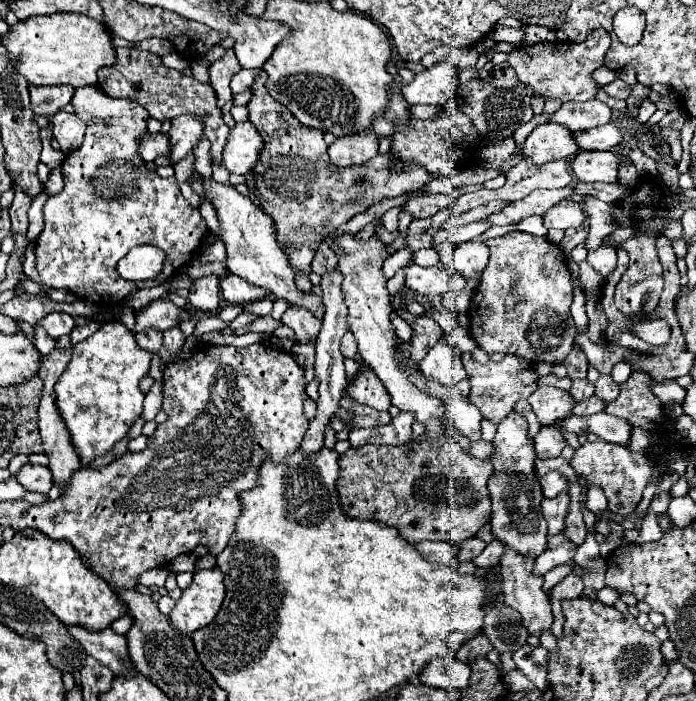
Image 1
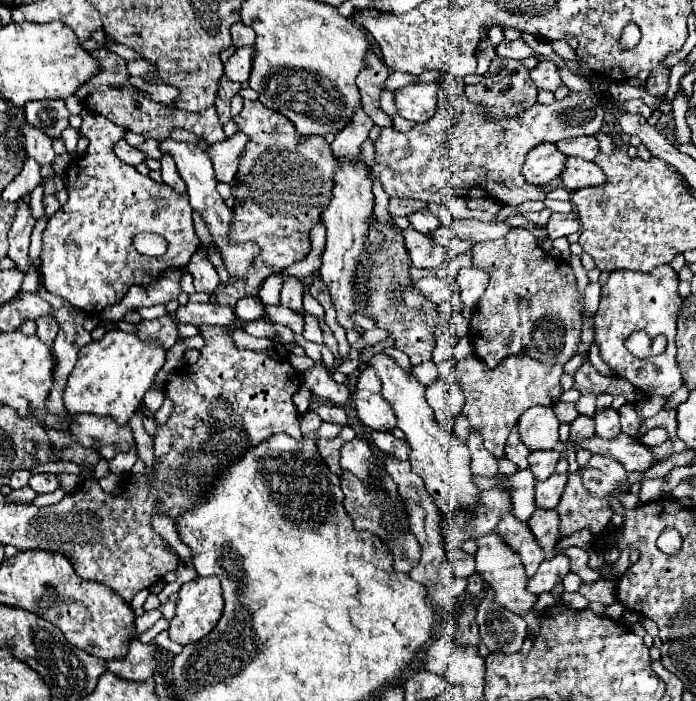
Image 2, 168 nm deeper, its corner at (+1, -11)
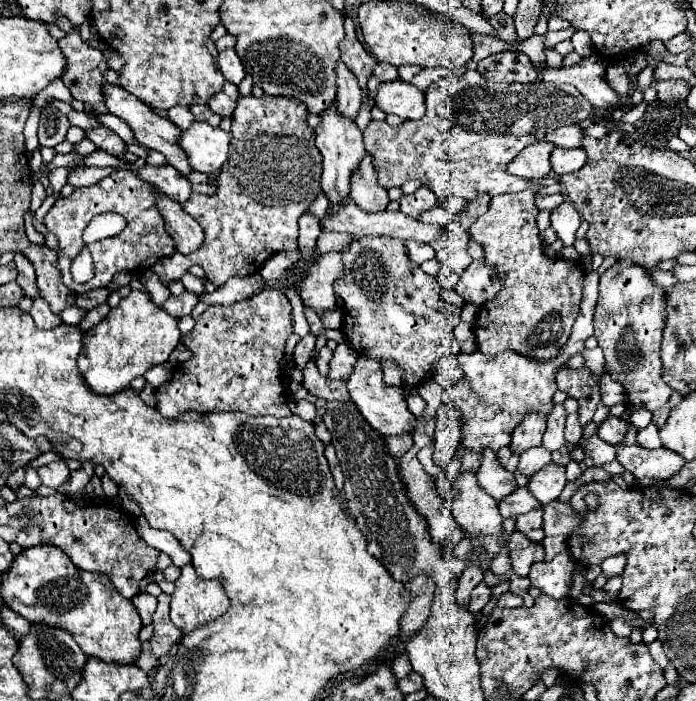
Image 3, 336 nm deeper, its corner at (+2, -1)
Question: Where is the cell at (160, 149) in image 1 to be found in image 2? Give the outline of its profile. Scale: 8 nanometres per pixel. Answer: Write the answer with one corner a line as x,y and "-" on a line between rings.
121,139
119,143
115,143
115,147
113,147
113,151
115,151
115,155
123,161
123,163
127,163
127,165
139,165
139,163
143,163
145,161
145,155
137,149
137,147
131,147
125,139

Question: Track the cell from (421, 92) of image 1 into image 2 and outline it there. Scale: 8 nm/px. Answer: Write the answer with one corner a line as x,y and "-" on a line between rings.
413,83
395,91
397,113
409,121
423,123
437,113
437,87
439,83

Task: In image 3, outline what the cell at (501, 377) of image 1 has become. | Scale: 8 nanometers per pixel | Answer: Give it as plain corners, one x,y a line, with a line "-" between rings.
590,271
584,277
584,293
580,303
580,313
574,321
574,331
560,349
558,357
552,361
532,361
530,357
522,357
520,353
504,351
496,357
484,357
480,351
474,353
460,353
458,363
464,369
464,379
446,395
448,403
456,405
462,413
464,427
462,427
462,445
464,449
480,453
480,449
492,449
498,453
502,447
510,445
510,435
520,425
520,421
530,411
540,411
546,417
550,415
554,403
552,395
556,393
556,371
558,367
570,359
572,355
580,353
584,349
584,341
594,333
592,317
594,307
598,301
598,271

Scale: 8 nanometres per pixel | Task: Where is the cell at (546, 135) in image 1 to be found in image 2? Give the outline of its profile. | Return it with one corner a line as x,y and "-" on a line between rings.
541,143
529,151
523,165
523,177
531,185
547,185
561,175
565,163
567,157
561,155
553,143

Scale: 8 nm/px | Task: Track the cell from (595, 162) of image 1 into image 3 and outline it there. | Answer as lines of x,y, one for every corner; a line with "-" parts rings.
556,147
552,157
550,157
550,163
552,163
552,171
556,175
574,173
586,163
586,153
580,147
578,149
560,149
560,147

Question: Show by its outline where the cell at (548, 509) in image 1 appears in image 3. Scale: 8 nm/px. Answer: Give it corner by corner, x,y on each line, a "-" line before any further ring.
542,509
530,511
526,515
516,517
516,531
524,533
532,543
540,543
544,539
544,531
542,531

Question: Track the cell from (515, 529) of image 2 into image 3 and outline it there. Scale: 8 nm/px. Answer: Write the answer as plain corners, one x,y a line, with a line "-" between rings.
514,531
510,535
508,551
510,551
512,571
516,575
520,575
520,577
528,575
528,569
532,567
532,563
544,561
544,547
542,547
542,543
532,543
518,531

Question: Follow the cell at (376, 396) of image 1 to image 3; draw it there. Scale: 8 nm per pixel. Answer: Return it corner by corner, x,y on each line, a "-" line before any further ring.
360,357
350,379
348,379
348,391
364,419
370,423
374,431
378,431
382,437
386,435
408,435
416,427
416,417
408,411
406,401
404,401
404,389
402,387
390,387
382,381
382,367
368,359

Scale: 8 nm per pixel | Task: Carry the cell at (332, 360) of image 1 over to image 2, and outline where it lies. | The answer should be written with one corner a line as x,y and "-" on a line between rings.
303,413
301,415
301,433
307,439
317,439
317,431
323,425
323,419
315,413

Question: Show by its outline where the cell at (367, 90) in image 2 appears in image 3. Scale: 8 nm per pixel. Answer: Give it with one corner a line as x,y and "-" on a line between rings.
352,17
344,19
344,29
346,29
346,37
344,41
340,41
340,51
342,51
342,61
346,63
346,67
358,77
360,85
364,87
368,83
368,77
372,75
372,69
376,65
374,57
362,47
362,43
356,37
356,27

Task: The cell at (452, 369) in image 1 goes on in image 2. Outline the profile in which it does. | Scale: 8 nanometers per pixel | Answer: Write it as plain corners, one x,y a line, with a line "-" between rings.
437,377
435,383
427,387
425,397
427,397
427,403
435,411
439,425
445,431
453,431
455,417
457,413
461,413
461,407
463,407
463,395
461,395
461,387
457,387
457,381
449,383

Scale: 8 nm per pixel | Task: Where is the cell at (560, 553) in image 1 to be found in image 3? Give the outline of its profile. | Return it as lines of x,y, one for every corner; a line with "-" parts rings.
560,553
552,561
540,561
532,565
528,577
532,587
538,587
544,595
552,599
564,599
570,593
572,585
572,571
576,569
576,563
572,561
572,555

